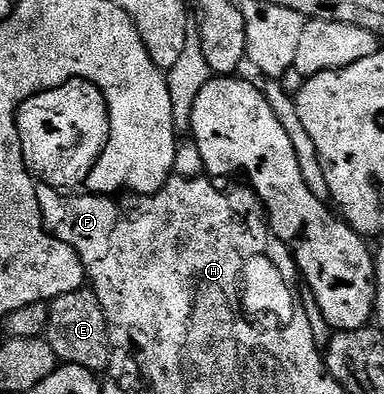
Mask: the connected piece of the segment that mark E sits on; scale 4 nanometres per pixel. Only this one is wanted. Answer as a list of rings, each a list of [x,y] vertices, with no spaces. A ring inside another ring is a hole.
[[[81,289],[51,300],[48,309],[48,330],[46,332],[46,338],[50,349],[54,349],[56,358],[61,364],[73,363],[93,373],[107,372],[110,361],[112,360],[112,342],[108,336],[106,313],[102,313],[102,305],[92,290]]]

